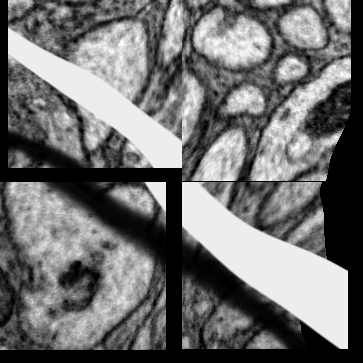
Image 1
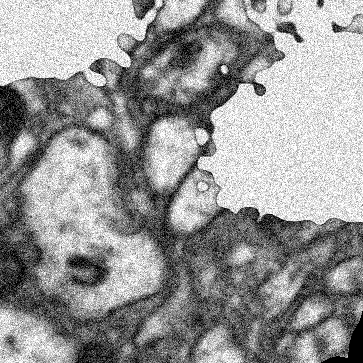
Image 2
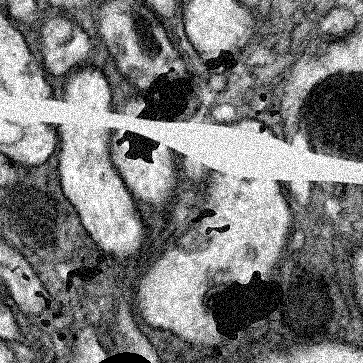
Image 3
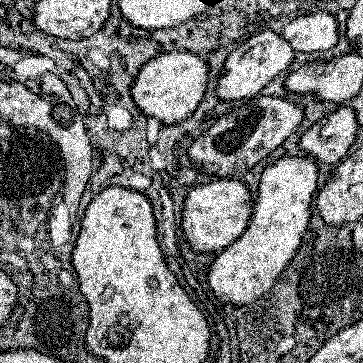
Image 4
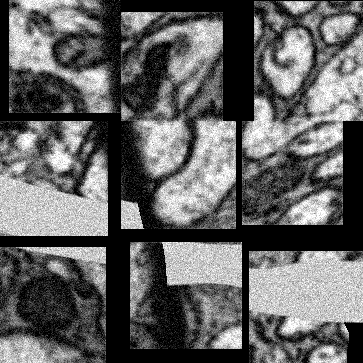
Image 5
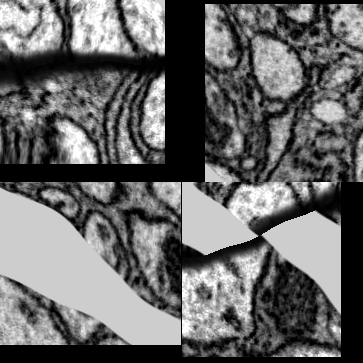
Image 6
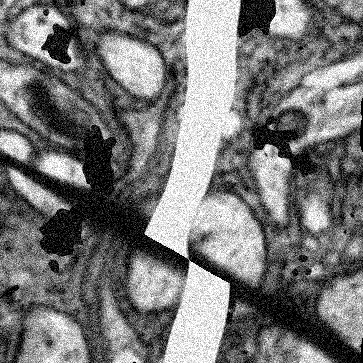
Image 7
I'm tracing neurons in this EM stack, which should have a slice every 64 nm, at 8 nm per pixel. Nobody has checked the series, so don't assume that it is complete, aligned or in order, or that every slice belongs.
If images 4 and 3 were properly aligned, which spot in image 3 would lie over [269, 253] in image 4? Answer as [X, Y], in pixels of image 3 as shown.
[84, 188]

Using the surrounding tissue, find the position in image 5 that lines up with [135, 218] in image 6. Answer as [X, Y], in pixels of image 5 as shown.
[264, 5]

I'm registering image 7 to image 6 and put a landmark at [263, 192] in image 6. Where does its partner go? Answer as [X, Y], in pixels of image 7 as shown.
[215, 207]

